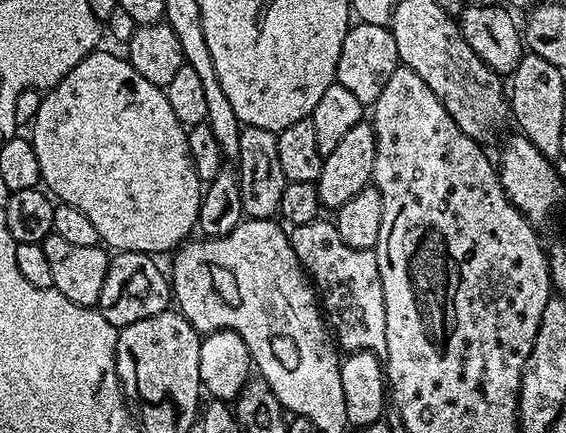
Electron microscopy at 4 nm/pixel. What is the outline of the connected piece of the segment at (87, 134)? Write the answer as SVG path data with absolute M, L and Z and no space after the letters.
M98 49L83 57L63 81L44 92L31 124L31 142L35 157L39 157L41 183L50 196L75 205L79 213L84 213L94 223L106 248L114 252L142 251L157 257L160 251L172 252L182 246L194 234L203 184L191 161L187 128L175 117L164 90L136 74L128 58L120 59L105 50Z

